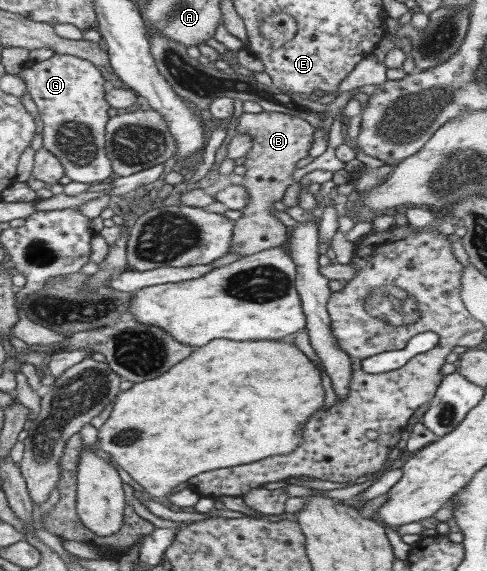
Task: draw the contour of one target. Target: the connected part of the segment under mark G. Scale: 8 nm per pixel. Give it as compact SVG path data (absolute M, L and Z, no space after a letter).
M53 55L46 61L25 62L17 77L26 83L28 94L38 106L40 121L44 124L41 133L42 146L60 160L65 169L65 176L72 182L88 185L103 182L109 178L113 169L105 152L105 128L111 119L108 116L108 110L111 107L106 103L105 80L100 71L92 63L79 59L77 56Z

